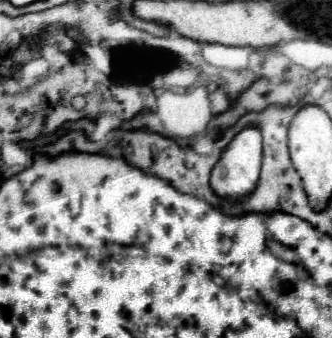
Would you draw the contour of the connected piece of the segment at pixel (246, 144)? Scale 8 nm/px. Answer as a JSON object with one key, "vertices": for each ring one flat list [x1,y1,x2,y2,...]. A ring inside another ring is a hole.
{"vertices":[[248,127,244,131,240,131,234,141,226,147,226,151,222,153,222,159,216,163,216,167,212,169,212,191,222,197,222,199,230,199,230,201,242,201,250,195,250,191,254,191,258,177,260,177,260,163,262,163,262,135,258,129]]}

